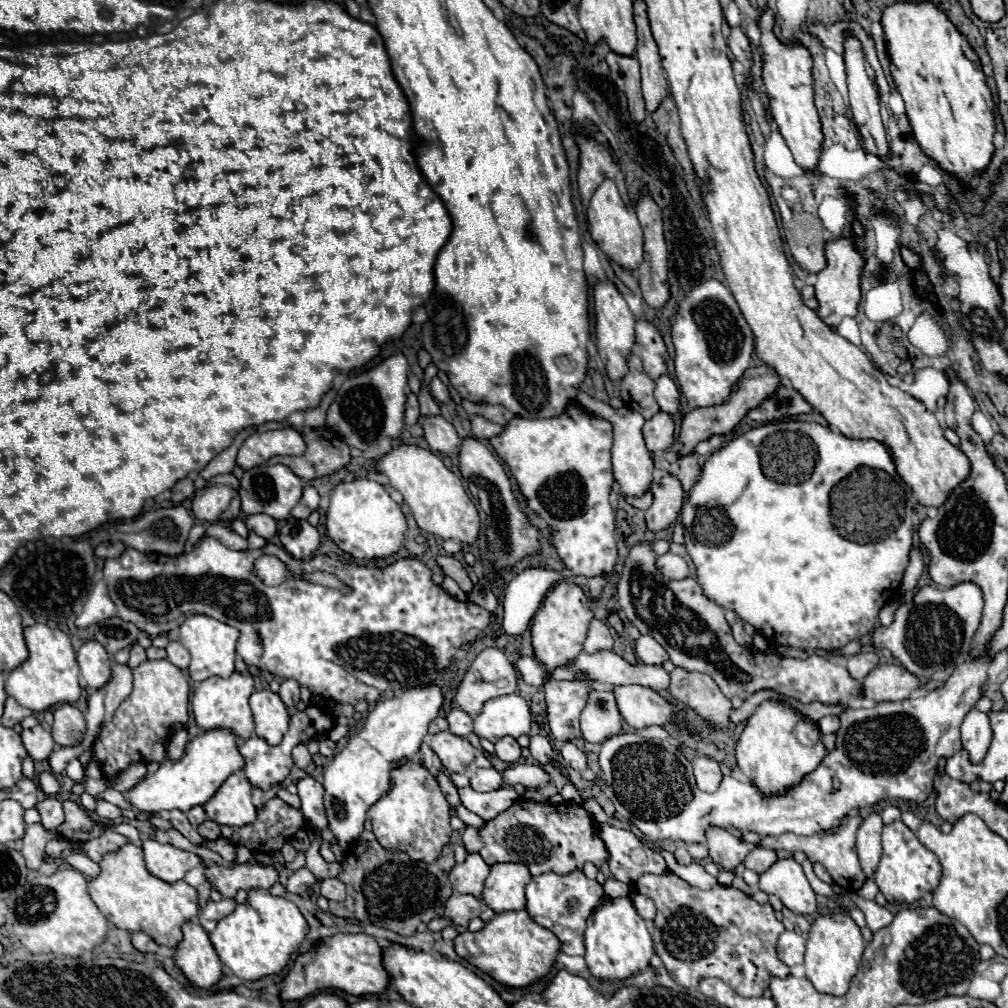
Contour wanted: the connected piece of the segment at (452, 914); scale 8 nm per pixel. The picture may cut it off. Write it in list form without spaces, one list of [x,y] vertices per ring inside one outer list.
[[[454,893],[448,903],[446,903],[446,909],[444,909],[444,915],[450,917],[454,923],[460,923],[460,925],[468,925],[470,919],[478,917],[480,915],[480,905],[482,901],[476,899],[474,895],[464,895],[464,893]]]

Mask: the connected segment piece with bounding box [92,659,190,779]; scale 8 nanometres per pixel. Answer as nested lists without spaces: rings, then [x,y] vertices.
[[[168,659],[144,661],[134,669],[134,691],[124,701],[114,719],[106,723],[92,745],[92,759],[98,761],[104,779],[112,779],[130,763],[162,763],[168,759],[168,739],[176,723],[186,725],[189,720],[190,687],[184,671]]]

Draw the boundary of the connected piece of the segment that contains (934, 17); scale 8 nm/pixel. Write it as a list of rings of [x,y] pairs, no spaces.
[[[932,1],[892,3],[882,11],[882,27],[890,55],[892,79],[906,103],[908,121],[912,125],[916,141],[920,143],[922,151],[930,155],[942,169],[968,183],[970,177],[978,175],[990,163],[990,157],[994,153],[992,137],[996,131],[994,101],[986,85],[986,75],[982,71],[982,63],[976,51],[948,19],[948,15]]]

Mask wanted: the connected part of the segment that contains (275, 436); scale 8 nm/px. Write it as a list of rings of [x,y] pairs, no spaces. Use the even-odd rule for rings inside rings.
[[[293,428],[252,433],[238,451],[236,463],[242,469],[264,465],[274,455],[302,455],[306,449],[302,435]]]

